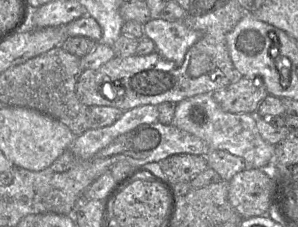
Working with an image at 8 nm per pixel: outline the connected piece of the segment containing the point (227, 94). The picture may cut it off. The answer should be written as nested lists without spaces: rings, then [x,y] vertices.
[[[239,76],[227,87],[212,93],[214,100],[224,111],[235,114],[255,113],[268,95],[260,78]]]

